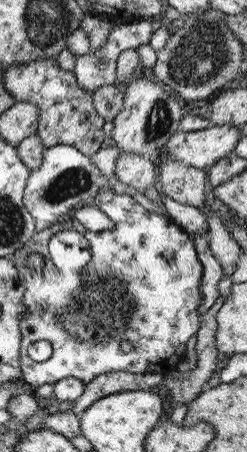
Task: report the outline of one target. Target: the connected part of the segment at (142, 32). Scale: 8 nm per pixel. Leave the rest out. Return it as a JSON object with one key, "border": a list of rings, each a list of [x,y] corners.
{"border":[[[131,18],[117,25],[115,29],[110,29],[104,42],[98,50],[87,52],[77,56],[74,61],[74,73],[76,82],[88,92],[91,92],[102,85],[115,83],[116,78],[116,59],[124,49],[136,48],[138,45],[148,43],[153,31],[151,30],[150,20],[146,18]]]}

